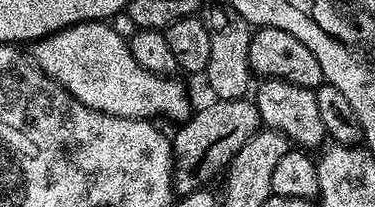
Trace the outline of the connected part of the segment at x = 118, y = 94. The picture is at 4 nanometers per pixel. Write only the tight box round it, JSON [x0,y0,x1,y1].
[28,21,192,124]

